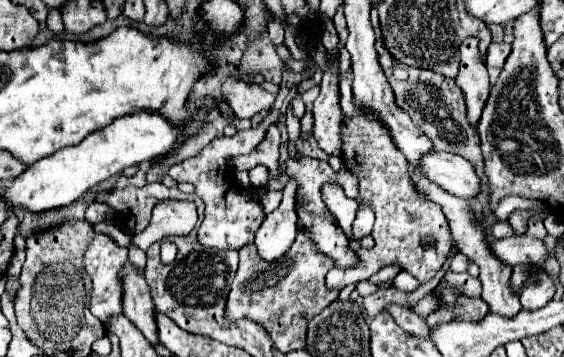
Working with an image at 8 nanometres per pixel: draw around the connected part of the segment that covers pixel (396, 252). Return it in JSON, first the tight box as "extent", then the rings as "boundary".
{"extent":[327,110,451,290],"boundary":[[[357,110],[353,118],[345,118],[341,122],[341,140],[345,168],[359,178],[359,200],[363,204],[369,202],[375,212],[375,226],[371,232],[375,246],[367,250],[357,238],[349,238],[349,248],[359,252],[363,264],[353,270],[331,268],[327,274],[327,290],[343,290],[349,284],[367,280],[379,268],[389,264],[401,266],[419,282],[431,280],[451,250],[451,234],[443,210],[415,190],[403,152],[395,146],[389,128],[373,112]]]}

